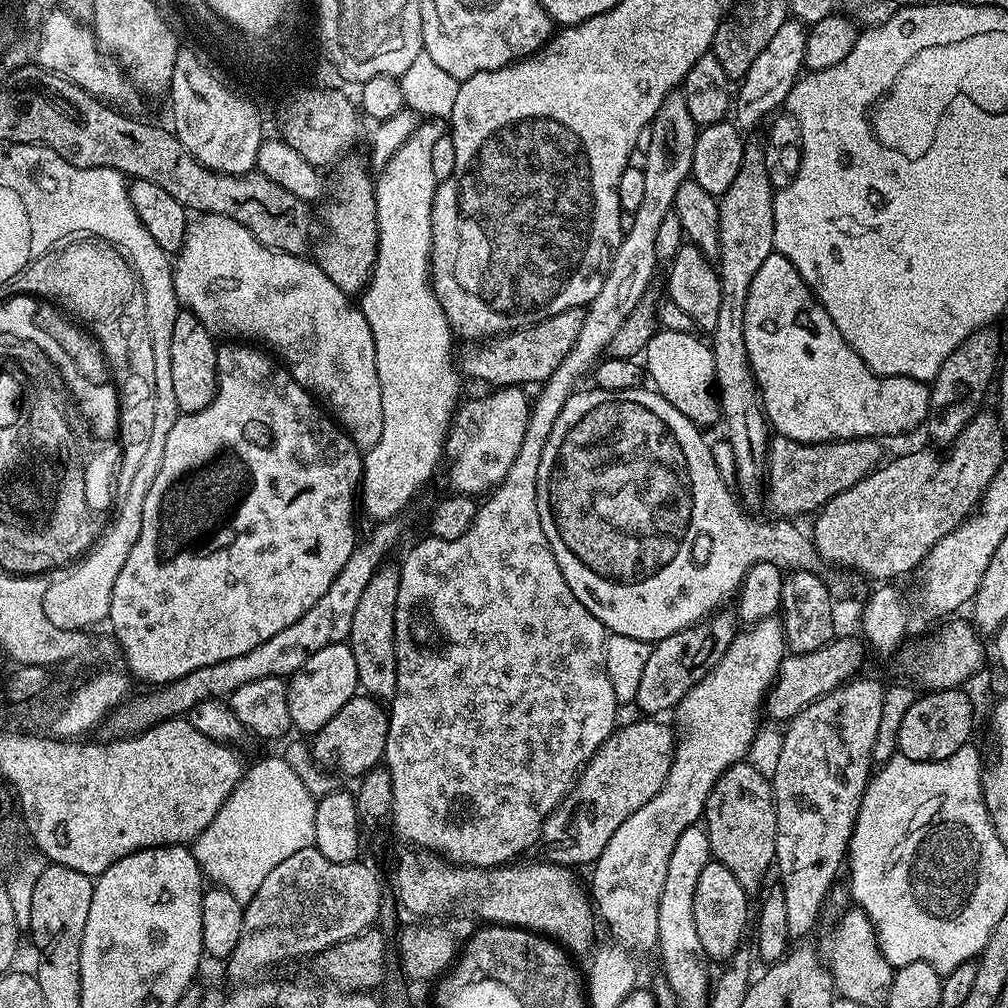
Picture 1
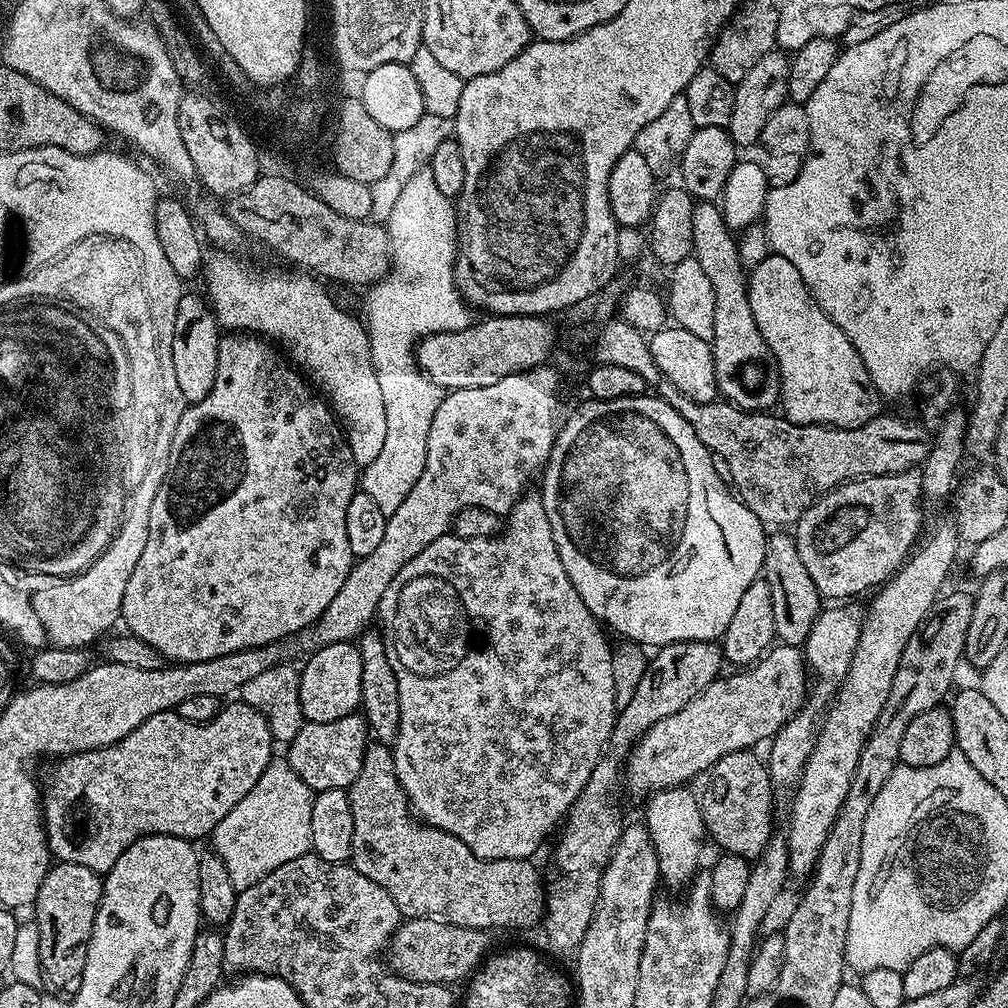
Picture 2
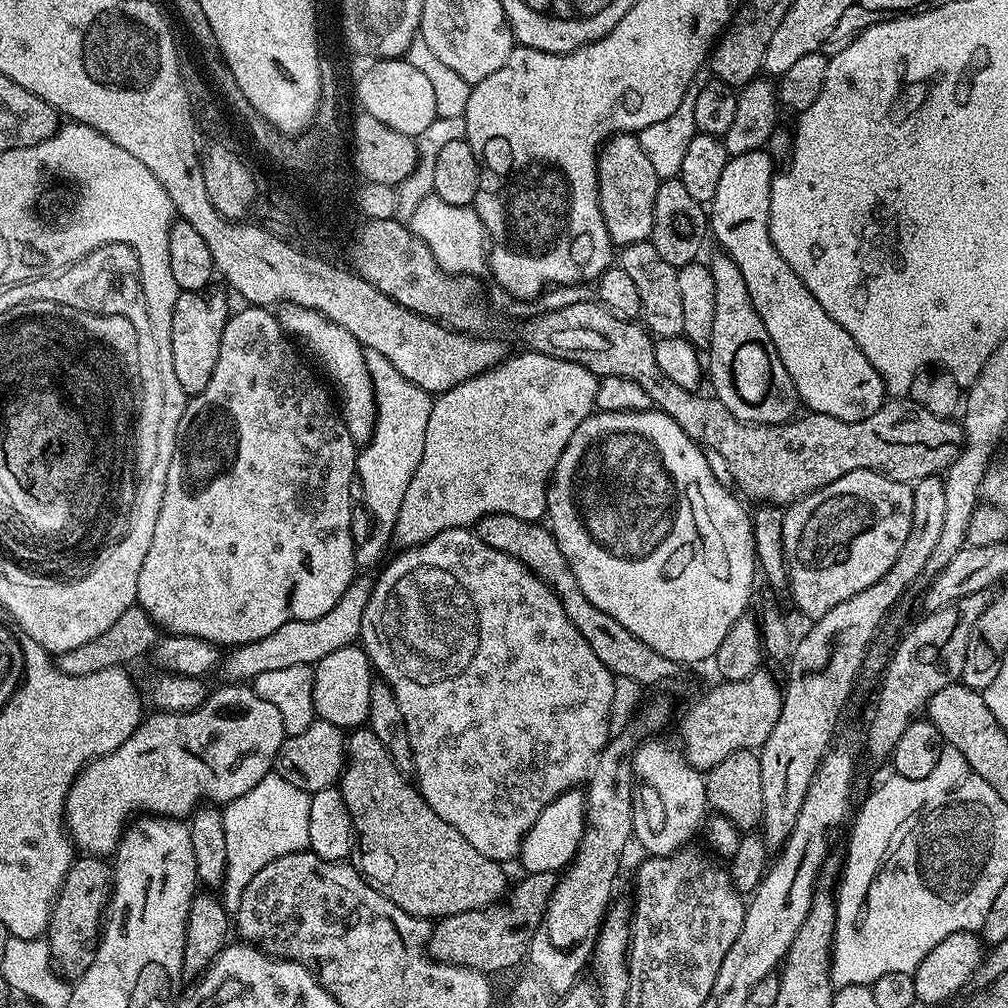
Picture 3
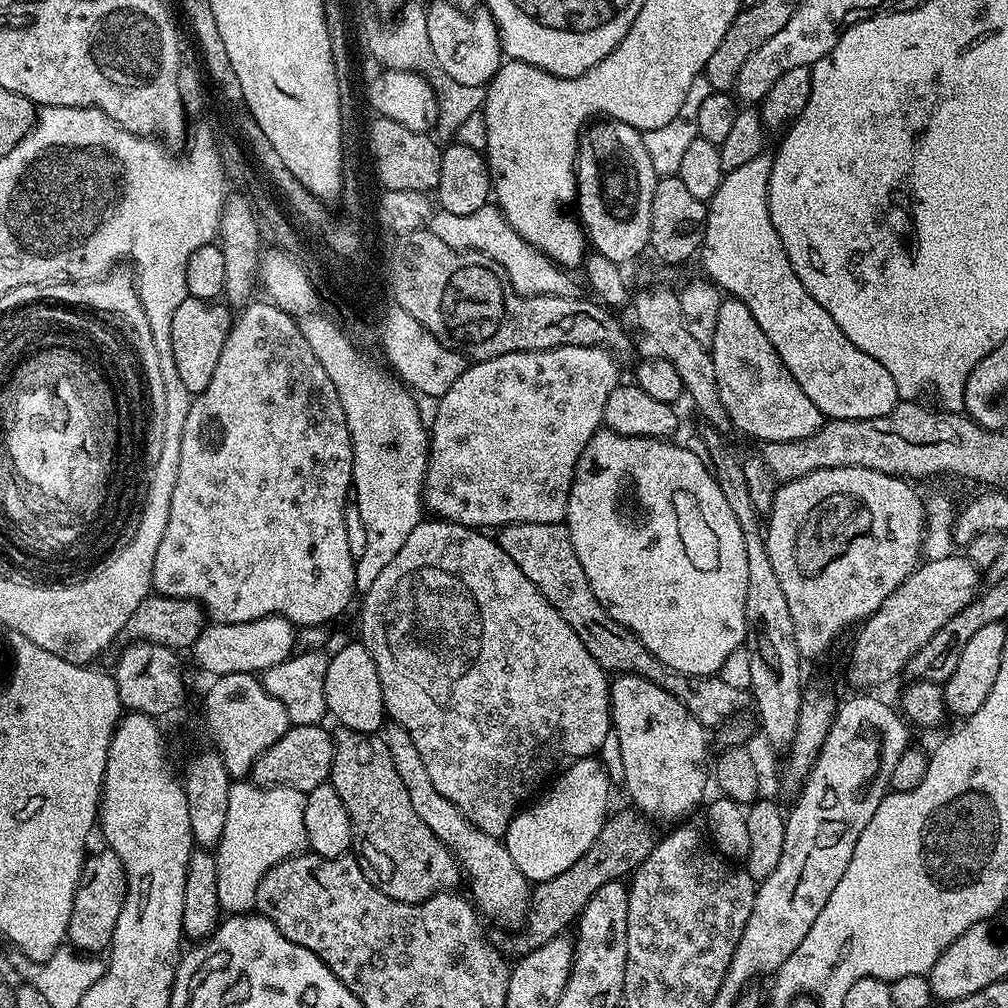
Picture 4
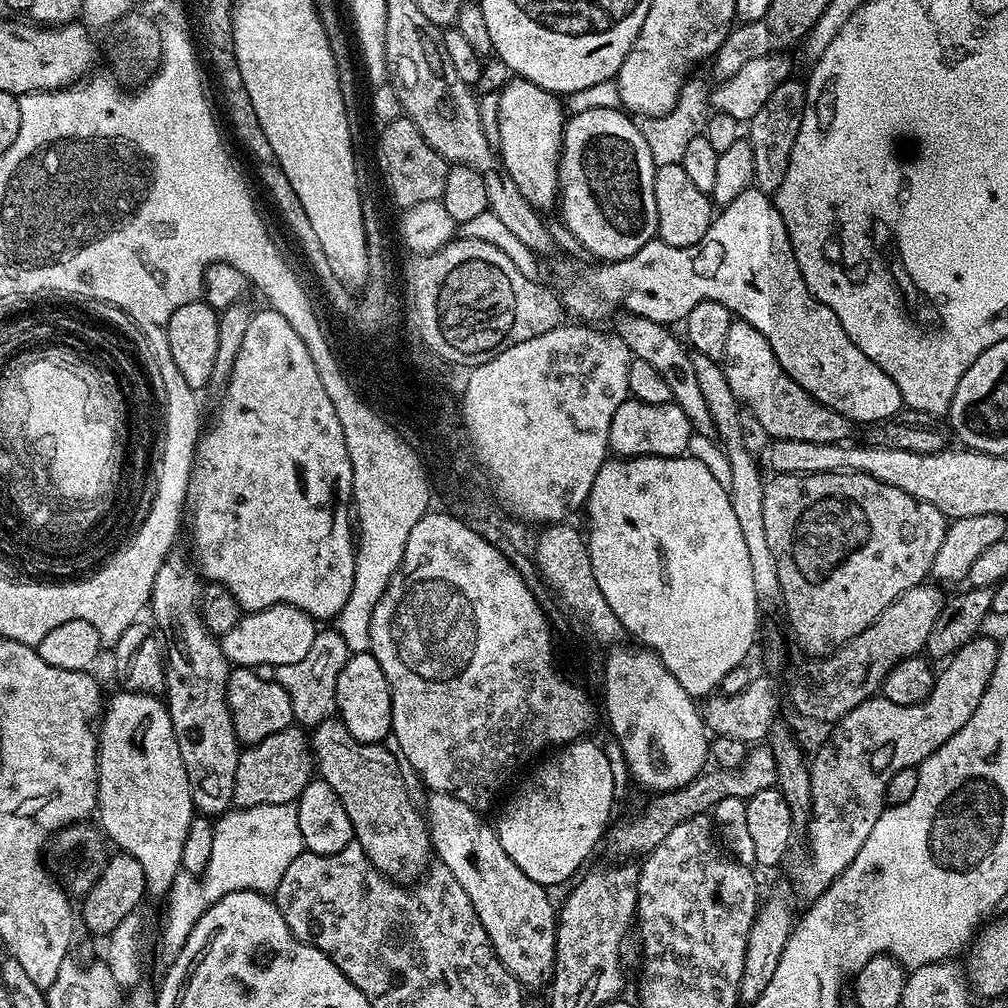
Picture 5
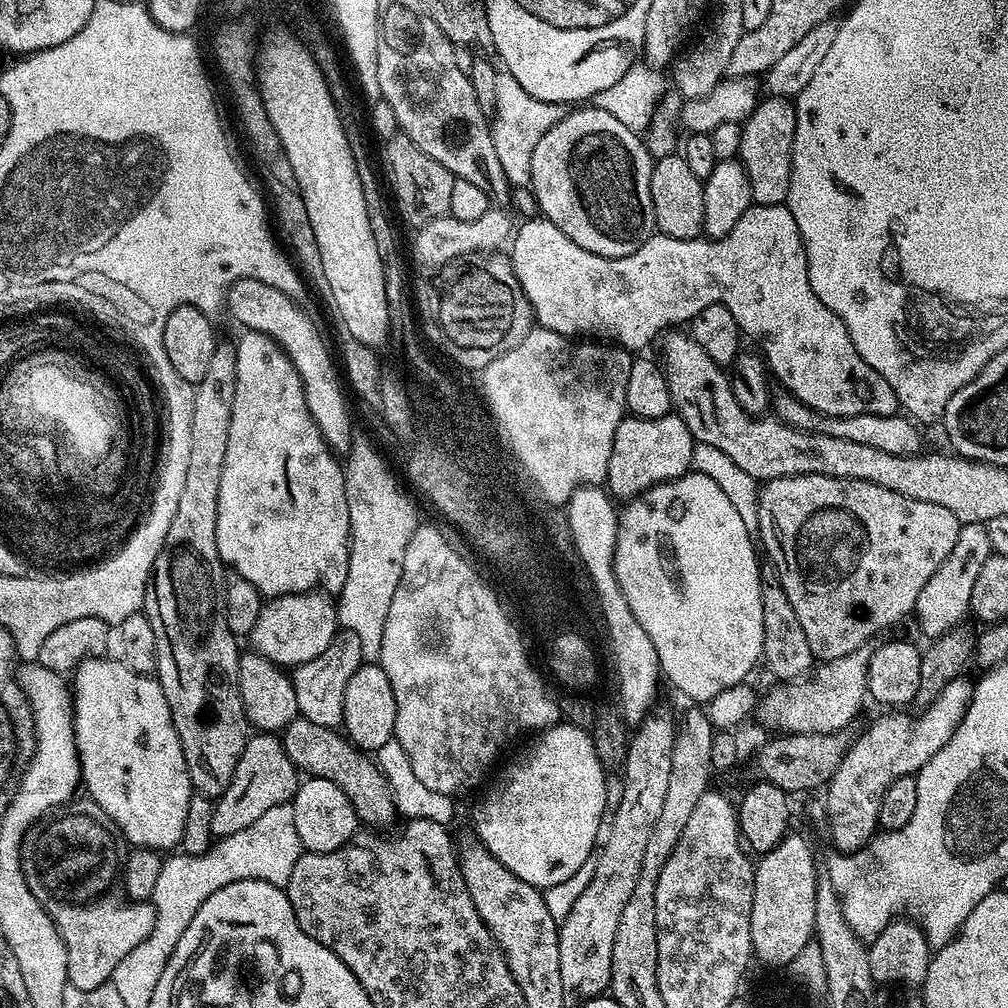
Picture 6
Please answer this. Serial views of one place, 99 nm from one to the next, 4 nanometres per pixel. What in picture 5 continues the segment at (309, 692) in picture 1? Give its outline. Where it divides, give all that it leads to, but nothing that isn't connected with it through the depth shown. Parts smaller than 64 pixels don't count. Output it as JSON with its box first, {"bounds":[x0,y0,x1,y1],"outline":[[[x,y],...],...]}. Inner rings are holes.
{"bounds":[336,651,392,744],"outline":[[[371,651],[351,653],[346,666],[342,666],[336,687],[336,711],[346,730],[350,730],[360,744],[378,744],[389,739],[392,730],[392,695],[386,674],[382,674],[382,666],[378,666],[378,658],[374,658]]]}

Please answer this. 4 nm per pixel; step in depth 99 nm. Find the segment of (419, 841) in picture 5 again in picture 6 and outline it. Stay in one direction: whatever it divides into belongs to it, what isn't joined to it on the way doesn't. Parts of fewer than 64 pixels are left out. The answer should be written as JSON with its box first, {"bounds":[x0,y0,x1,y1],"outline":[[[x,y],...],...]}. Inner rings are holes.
{"bounds":[282,718,398,830],"outline":[[[297,718],[283,728],[282,739],[285,754],[305,777],[326,778],[342,786],[354,806],[357,821],[364,823],[365,820],[368,823],[365,825],[384,830],[387,824],[398,820],[396,803],[392,800],[392,788],[388,785],[388,779],[384,777],[384,771],[369,753],[360,751],[343,731]]]}

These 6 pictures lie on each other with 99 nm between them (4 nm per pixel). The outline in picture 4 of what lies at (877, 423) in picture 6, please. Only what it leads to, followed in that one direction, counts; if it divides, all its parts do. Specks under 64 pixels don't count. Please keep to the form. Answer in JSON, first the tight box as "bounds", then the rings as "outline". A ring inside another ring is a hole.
{"bounds":[710,298,826,445],"outline":[[[735,298],[721,299],[714,342],[710,346],[714,371],[718,373],[720,401],[730,414],[732,427],[745,432],[765,445],[770,442],[790,442],[810,438],[826,422],[826,417],[806,398],[806,390],[798,386],[794,374],[786,370],[778,350],[762,334],[758,318],[750,314],[746,302]]]}

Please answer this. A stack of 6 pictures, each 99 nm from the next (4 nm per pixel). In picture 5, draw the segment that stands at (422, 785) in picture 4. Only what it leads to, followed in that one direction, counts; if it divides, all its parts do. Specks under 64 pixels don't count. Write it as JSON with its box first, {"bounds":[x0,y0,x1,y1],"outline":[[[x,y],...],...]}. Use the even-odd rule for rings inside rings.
{"bounds":[426,791,558,989],"outline":[[[429,791],[426,823],[432,839],[435,859],[454,874],[458,886],[466,890],[478,922],[486,930],[490,942],[496,947],[502,966],[525,989],[551,985],[556,970],[556,925],[558,908],[548,897],[549,889],[526,878],[518,870],[514,858],[502,850],[495,827],[483,820],[475,808],[466,806],[450,794]]]}

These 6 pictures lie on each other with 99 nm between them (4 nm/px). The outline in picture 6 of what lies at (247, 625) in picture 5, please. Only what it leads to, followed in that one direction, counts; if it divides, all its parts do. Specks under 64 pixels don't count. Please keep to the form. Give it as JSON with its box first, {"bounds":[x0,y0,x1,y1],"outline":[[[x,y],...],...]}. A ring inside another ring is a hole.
{"bounds":[250,590,338,670],"outline":[[[319,590],[273,596],[261,603],[258,622],[250,633],[251,647],[285,670],[310,662],[330,646],[338,631],[336,606],[331,595]]]}

